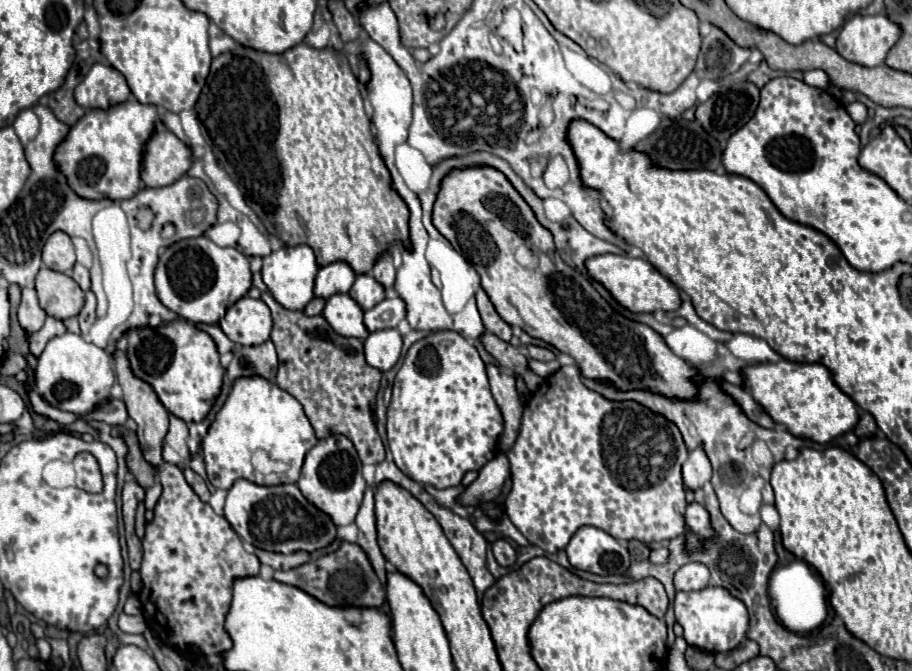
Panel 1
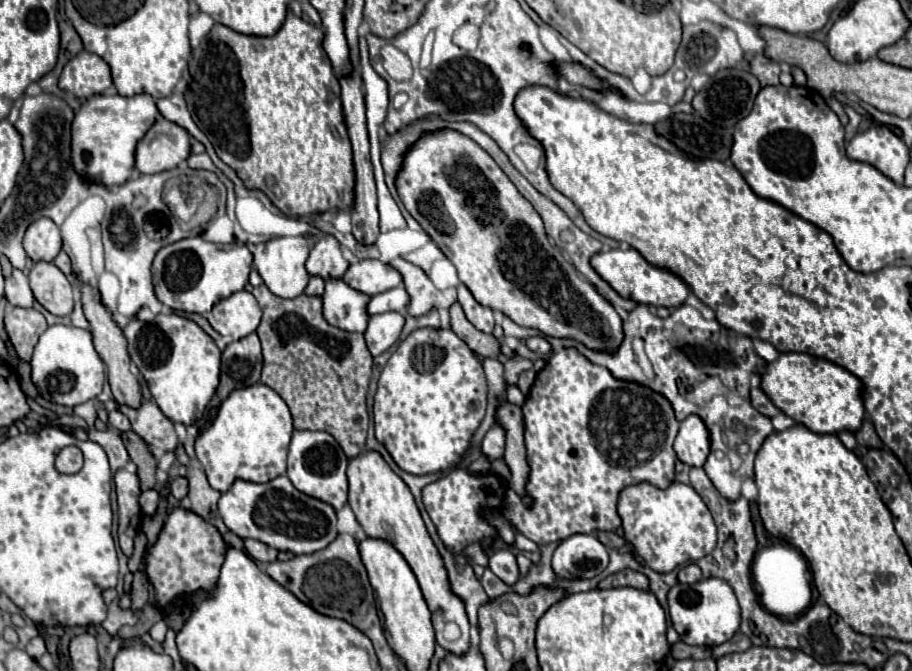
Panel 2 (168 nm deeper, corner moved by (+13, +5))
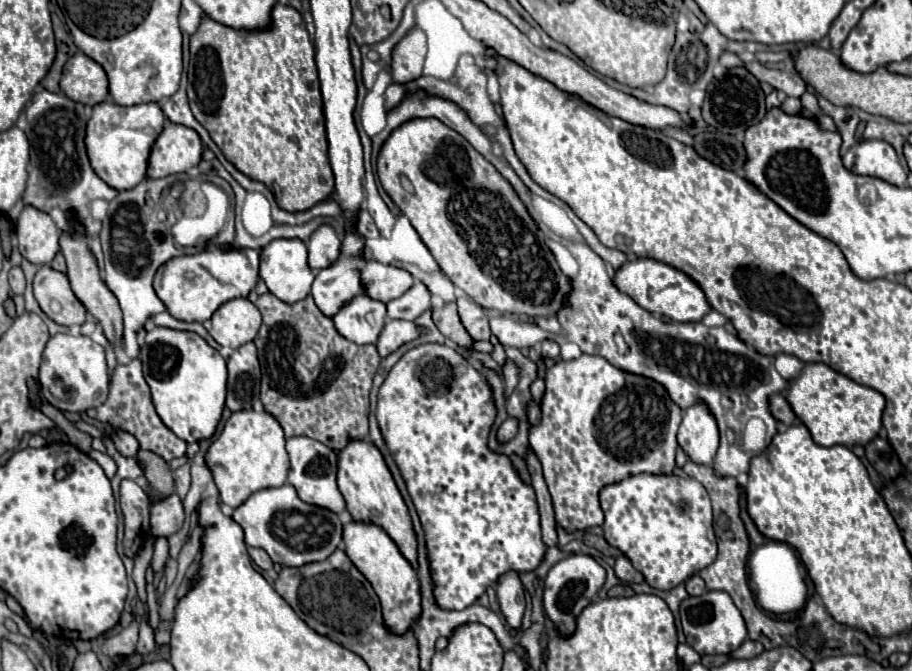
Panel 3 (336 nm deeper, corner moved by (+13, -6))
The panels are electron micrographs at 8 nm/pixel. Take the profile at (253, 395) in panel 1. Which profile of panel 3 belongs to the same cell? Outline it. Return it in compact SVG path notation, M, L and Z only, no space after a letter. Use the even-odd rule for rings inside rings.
M239 410L229 416L219 438L205 452L205 464L213 474L221 502L237 508L253 492L283 486L289 472L289 456L285 450L283 428L265 410Z

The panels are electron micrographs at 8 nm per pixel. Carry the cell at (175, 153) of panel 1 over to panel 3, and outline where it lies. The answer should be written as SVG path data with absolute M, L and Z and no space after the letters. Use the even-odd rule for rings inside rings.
M165 122L165 128L149 154L147 178L163 178L185 172L201 162L201 154L203 144L195 130Z

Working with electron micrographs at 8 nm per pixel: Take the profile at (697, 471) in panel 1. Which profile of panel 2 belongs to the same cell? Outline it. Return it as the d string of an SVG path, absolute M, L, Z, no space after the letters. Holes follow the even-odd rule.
M689 415L681 421L675 437L675 453L685 465L703 467L709 455L709 429L699 415Z

